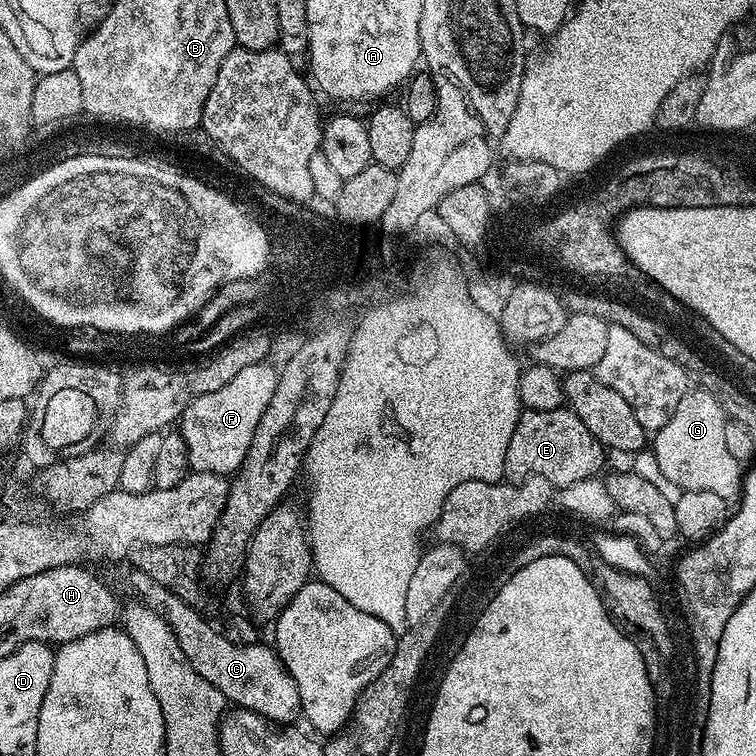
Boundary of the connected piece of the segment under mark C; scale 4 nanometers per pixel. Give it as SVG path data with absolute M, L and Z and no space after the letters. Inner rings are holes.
M129 571L128 580L137 592L139 599L164 617L164 621L172 627L176 636L176 648L179 655L188 659L187 667L197 672L201 680L210 682L224 696L229 705L236 708L247 708L257 712L265 721L277 720L277 725L288 726L295 716L301 715L298 686L294 678L280 661L275 647L257 642L252 645L235 645L227 641L219 627L212 628L205 613L192 608L182 598L178 598L170 590L158 586L158 582L150 579L146 573Z

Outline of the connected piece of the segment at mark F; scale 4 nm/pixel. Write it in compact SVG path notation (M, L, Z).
M265 362L246 366L222 386L210 394L202 394L193 400L192 405L184 411L178 421L178 435L188 447L188 467L193 472L209 472L225 478L239 473L240 463L246 458L254 430L274 398L277 369Z

